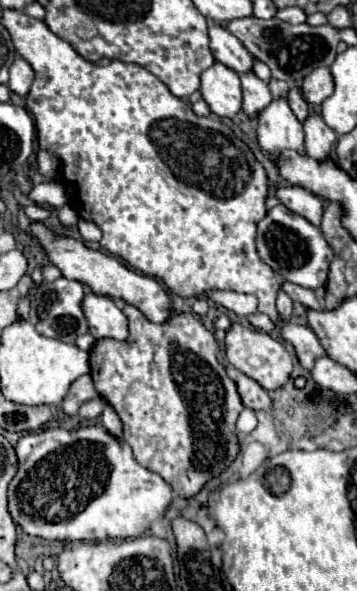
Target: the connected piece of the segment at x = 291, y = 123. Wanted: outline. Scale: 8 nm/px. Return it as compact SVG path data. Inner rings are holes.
M278 97L258 113L258 143L268 153L280 153L282 149L304 149L302 123L292 113L286 99Z

